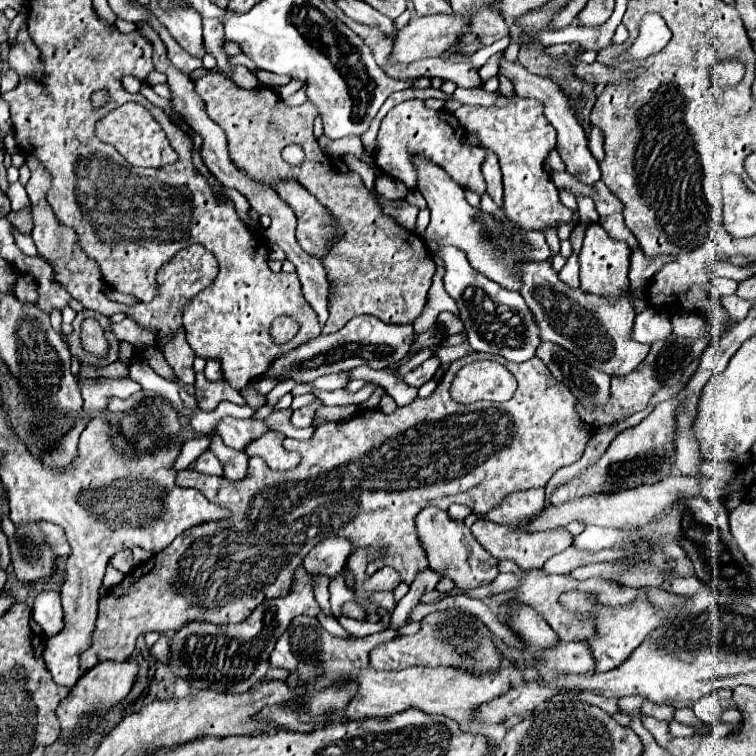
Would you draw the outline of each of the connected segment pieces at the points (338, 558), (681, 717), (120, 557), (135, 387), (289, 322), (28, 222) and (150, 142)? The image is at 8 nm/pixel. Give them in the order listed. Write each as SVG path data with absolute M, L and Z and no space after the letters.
M325 538L303 558L303 568L309 574L325 574L333 578L341 574L343 566L347 564L349 554L351 554L349 540Z
M681 708L681 710L675 710L673 720L681 722L681 724L697 724L697 722L699 722L699 720L697 720L697 716L693 714L693 710L691 710L691 708Z
M119 552L119 554L115 554L115 556L109 560L109 564L111 564L113 568L117 568L119 572L123 572L123 574L129 574L129 572L133 570L133 566L135 566L131 552Z
M97 377L86 378L79 384L81 395L85 404L83 410L105 410L109 404L109 398L129 398L131 394L141 390L141 384L137 384L131 378L123 380L111 380L111 378Z
M279 316L279 318L271 324L271 338L273 338L275 344L285 344L285 342L289 342L297 332L299 332L299 324L297 324L297 320L293 320L291 316Z
M31 206L23 210L10 211L6 216L11 220L11 224L21 232L21 234L31 234L33 230L33 218L31 218Z
M127 102L115 108L97 122L95 134L99 140L113 144L131 166L165 166L177 162L177 152L169 146L165 132L141 104Z

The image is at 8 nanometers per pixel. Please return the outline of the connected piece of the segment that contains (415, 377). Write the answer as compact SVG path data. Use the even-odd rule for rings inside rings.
M431 356L421 366L417 366L415 370L409 372L409 386L415 386L415 388L423 386L425 382L429 382L435 376L435 372L437 372L439 366L441 366L441 360L437 356Z

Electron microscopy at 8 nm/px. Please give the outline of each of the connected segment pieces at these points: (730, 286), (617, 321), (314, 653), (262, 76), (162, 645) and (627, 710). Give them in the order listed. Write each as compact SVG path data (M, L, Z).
M718 277L716 279L716 285L719 289L721 296L728 296L731 294L735 294L738 288L737 281L725 277Z
M549 260L543 262L523 262L519 264L519 280L521 280L521 296L529 304L531 312L537 318L541 328L541 338L553 342L571 354L575 354L581 362L605 370L609 376L625 376L633 372L641 360L649 352L649 344L639 344L629 340L629 328L633 326L633 298L645 298L645 286L637 290L627 290L619 300L609 302L607 296L589 294L581 288L571 288L559 280L559 274L553 270Z
M297 616L291 620L289 628L279 636L275 650L271 652L271 666L273 668L285 668L289 672L303 672L303 678L299 684L305 684L309 692L323 690L329 684L333 684L333 678L337 674L349 674L359 668L369 666L369 652L387 640L393 640L397 636L397 630L383 630L379 634L371 634L365 638L337 638L331 636L319 622L317 618L311 616Z
M264 70L252 71L252 73L259 79L262 86L269 86L271 88L278 88L289 83L289 76L278 75Z
M161 636L153 646L151 646L151 652L153 656L157 656L159 660L163 658L167 662L167 656L169 656L169 638L167 636Z
M627 696L627 698L619 698L619 708L621 708L623 714L631 714L633 710L641 708L643 702L645 702L645 700L641 700L641 698L635 698L635 696L631 698L631 696Z

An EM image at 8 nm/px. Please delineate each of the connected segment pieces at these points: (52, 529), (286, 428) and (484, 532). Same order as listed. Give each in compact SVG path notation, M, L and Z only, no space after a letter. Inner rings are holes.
M41 522L41 530L45 532L45 538L49 540L51 548L53 548L59 556L67 558L67 556L71 554L71 546L69 546L67 536L65 536L65 532L63 532L61 526L55 526L53 522Z
M290 408L276 411L274 414L271 414L271 416L267 416L263 422L265 422L271 430L275 430L275 432L281 432L281 434L285 434L285 436L299 438L299 440L305 440L309 434L313 434L313 428L301 430L301 428L295 428L295 426L291 424Z
M475 522L471 528L473 536L483 544L483 548L495 556L497 560L513 560L519 564L519 568L523 570L531 570L531 568L541 568L551 556L563 552L565 548L569 548L573 544L573 536L565 530L559 528L556 530L535 532L535 534L521 534L517 532L517 536L513 536L513 532L505 532L505 526L493 524L493 522Z

